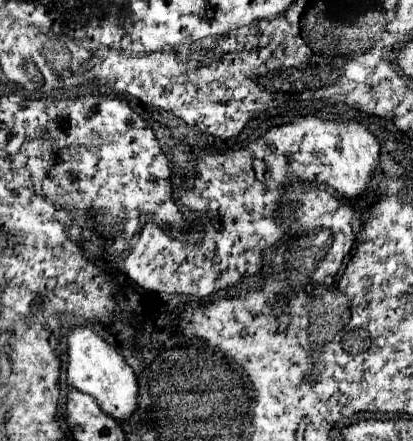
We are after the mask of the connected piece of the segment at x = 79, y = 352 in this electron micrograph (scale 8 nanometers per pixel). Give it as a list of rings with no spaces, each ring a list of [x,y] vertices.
[[[74,328],[68,336],[68,384],[92,396],[102,412],[118,422],[130,422],[130,416],[138,408],[138,380],[134,370],[94,330]]]

